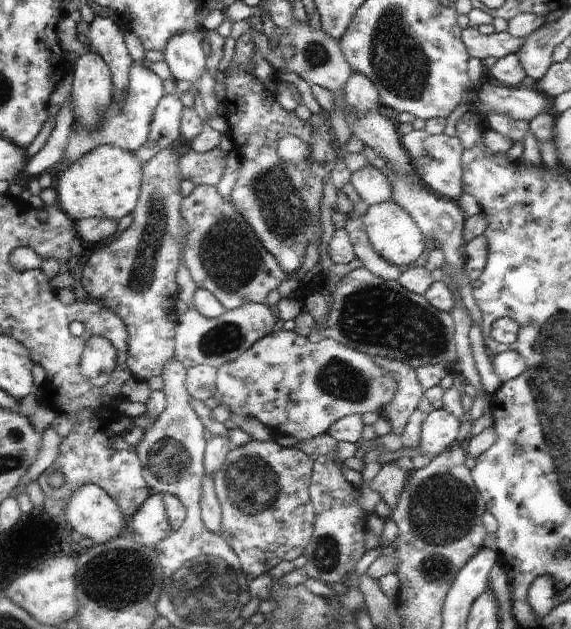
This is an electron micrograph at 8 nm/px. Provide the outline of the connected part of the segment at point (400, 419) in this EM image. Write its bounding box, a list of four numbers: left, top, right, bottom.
[374,357,424,435]

